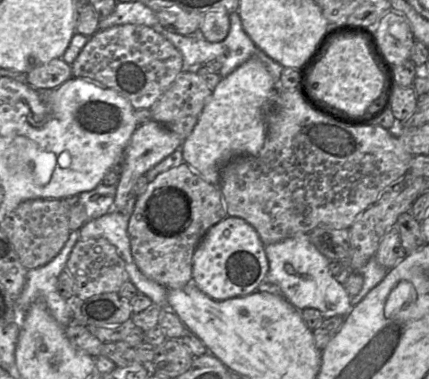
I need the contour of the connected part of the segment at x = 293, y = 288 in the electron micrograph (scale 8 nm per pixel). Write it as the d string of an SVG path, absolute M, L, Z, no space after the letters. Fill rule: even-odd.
M297 234L280 242L265 245L265 252L269 262L269 269L266 274L265 281L278 286L282 291L283 297L296 309L304 310L307 308L315 308L318 309L325 318L337 315L347 315L352 306L357 305L370 290L384 279L389 271L381 266L375 257L370 258L361 269L354 270L363 276L364 283L360 292L355 297L351 297L345 286L340 284L331 274L329 269L330 259L316 248L316 246L311 242L309 234Z

